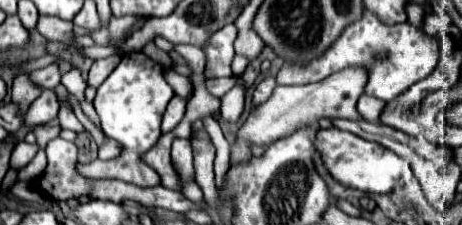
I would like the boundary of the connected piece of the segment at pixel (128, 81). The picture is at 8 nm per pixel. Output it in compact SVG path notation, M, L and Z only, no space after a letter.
M141 51L125 53L113 73L97 89L93 107L101 119L101 129L107 137L121 145L121 155L111 161L99 161L99 167L109 167L109 177L143 179L143 185L159 185L159 175L143 161L143 155L161 137L161 117L175 91L165 81L163 67Z

